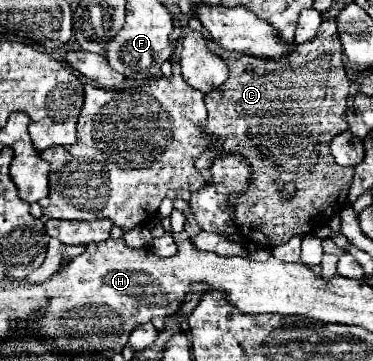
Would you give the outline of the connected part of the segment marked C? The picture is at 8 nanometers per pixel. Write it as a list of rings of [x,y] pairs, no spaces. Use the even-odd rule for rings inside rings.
[[[335,19],[323,21],[317,37],[311,43],[295,45],[295,49],[287,53],[287,57],[279,59],[247,57],[235,51],[225,51],[217,43],[209,41],[209,49],[217,51],[227,63],[229,79],[205,95],[209,115],[201,125],[201,131],[213,139],[213,147],[209,147],[207,153],[201,153],[201,157],[197,157],[195,167],[205,177],[205,181],[209,181],[209,165],[215,159],[215,151],[231,151],[247,157],[253,171],[253,183],[245,193],[231,199],[237,203],[235,221],[239,233],[261,249],[273,249],[277,245],[283,245],[295,235],[315,233],[347,205],[347,195],[353,181],[353,167],[337,165],[329,149],[331,139],[347,129],[345,103],[349,93],[349,77],[343,67],[341,41],[337,41],[335,27]],[[287,183],[297,185],[297,195],[291,201],[279,197],[281,187]]]

